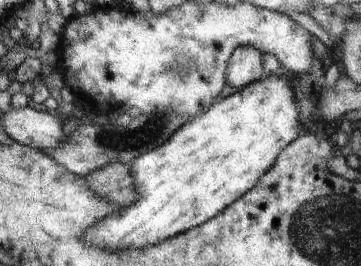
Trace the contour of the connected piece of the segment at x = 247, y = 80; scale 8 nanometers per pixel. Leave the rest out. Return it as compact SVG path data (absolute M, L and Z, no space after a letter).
M251 45L240 46L227 64L227 82L238 89L248 87L265 77L262 51L258 52Z

